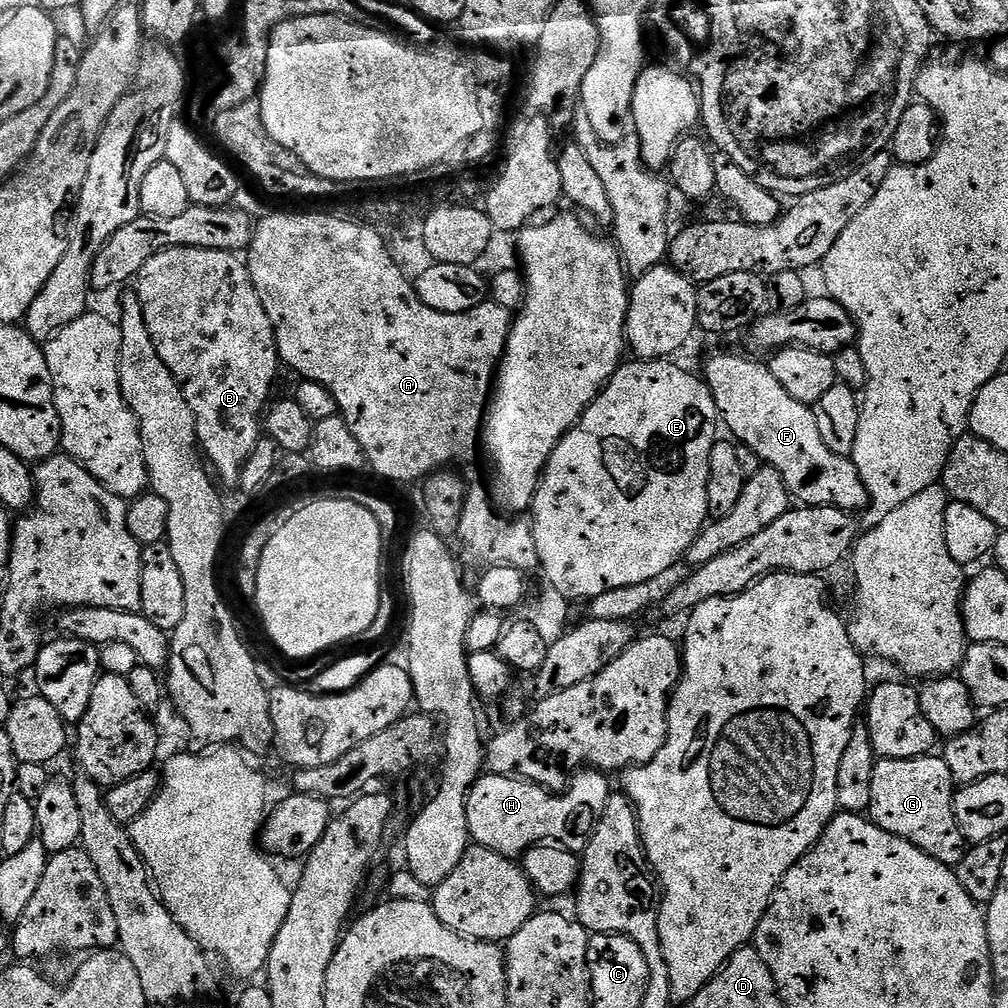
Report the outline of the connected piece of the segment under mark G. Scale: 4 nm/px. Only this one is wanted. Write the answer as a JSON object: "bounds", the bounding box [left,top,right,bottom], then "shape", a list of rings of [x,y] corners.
{"bounds":[867,755,966,864],"shape":[[[943,755],[915,756],[909,760],[877,759],[874,786],[870,786],[867,815],[882,830],[910,842],[940,864],[962,862],[966,841],[956,821],[952,798],[954,785]]]}

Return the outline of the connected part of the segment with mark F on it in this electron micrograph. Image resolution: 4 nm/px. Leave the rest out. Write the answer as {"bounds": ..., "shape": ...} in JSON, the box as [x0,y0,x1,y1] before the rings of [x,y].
{"bounds":[703,352,868,514],"shape":[[[720,352],[717,356],[709,358],[704,372],[703,375],[706,377],[706,383],[712,392],[723,427],[725,424],[733,432],[731,435],[739,443],[750,446],[750,450],[754,450],[754,454],[758,454],[758,458],[767,467],[779,470],[789,493],[795,499],[797,496],[800,499],[797,501],[801,505],[814,508],[834,506],[843,512],[853,514],[867,509],[868,491],[851,459],[847,456],[834,454],[830,450],[830,446],[826,446],[826,442],[822,442],[822,434],[818,434],[815,411],[809,405],[790,398],[790,394],[786,394],[786,390],[782,390],[782,382],[778,382],[778,378],[774,378],[771,367],[767,363],[759,364],[756,360],[735,356],[732,352]]]}

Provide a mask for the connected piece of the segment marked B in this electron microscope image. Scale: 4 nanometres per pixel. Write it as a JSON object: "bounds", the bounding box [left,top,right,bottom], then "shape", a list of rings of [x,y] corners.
{"bounds":[134,248,282,485],"shape":[[[167,248],[142,266],[134,291],[142,302],[146,330],[154,338],[158,358],[166,362],[166,370],[174,374],[190,410],[194,410],[197,445],[214,472],[216,467],[215,475],[235,485],[246,458],[262,439],[262,413],[269,403],[276,371],[282,368],[274,326],[266,318],[266,310],[262,310],[247,263],[237,253],[226,250]]]}

